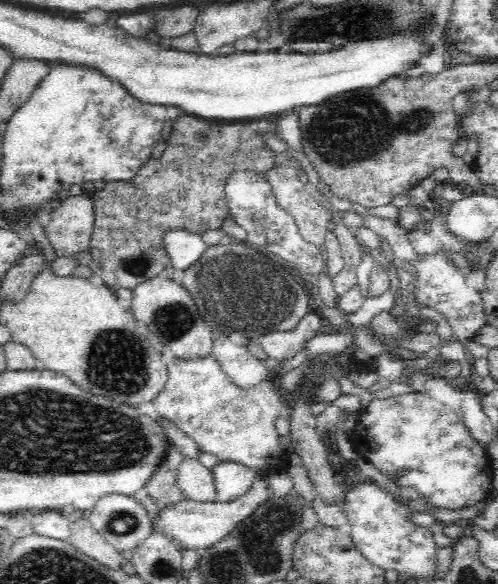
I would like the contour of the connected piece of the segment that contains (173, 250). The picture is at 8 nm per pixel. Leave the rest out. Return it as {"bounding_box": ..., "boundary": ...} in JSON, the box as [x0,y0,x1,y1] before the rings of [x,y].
{"bounding_box":[163,230,206,269],"boundary":[[[172,230],[163,237],[163,244],[171,259],[174,269],[188,269],[190,264],[196,263],[206,251],[206,244],[201,234],[190,233],[186,230]]]}

